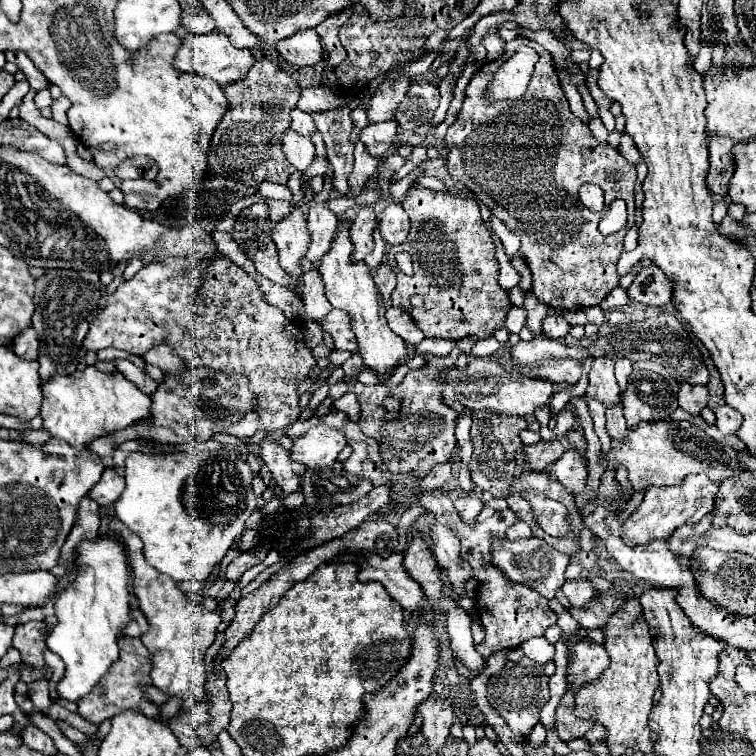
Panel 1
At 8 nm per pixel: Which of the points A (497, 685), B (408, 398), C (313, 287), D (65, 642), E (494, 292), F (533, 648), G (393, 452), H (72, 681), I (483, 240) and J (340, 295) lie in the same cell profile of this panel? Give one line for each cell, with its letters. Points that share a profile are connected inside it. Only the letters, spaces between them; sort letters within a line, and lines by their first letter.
A
B G
C
D H
E I
F
J

